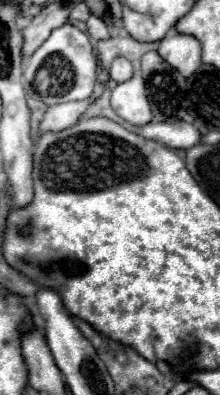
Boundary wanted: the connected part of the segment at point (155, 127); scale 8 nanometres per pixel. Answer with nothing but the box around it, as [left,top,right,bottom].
[138,121,200,149]

